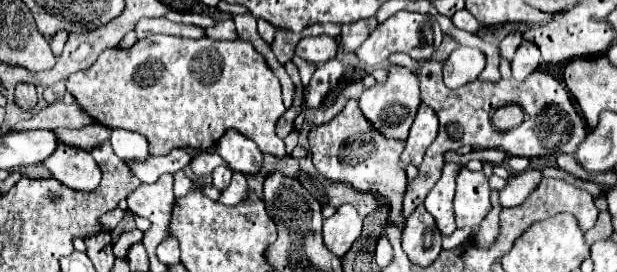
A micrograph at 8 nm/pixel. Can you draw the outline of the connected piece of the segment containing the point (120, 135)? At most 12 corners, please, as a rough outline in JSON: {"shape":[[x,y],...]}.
{"shape":[[114,129],[110,145],[124,161],[148,159],[138,133]]}

